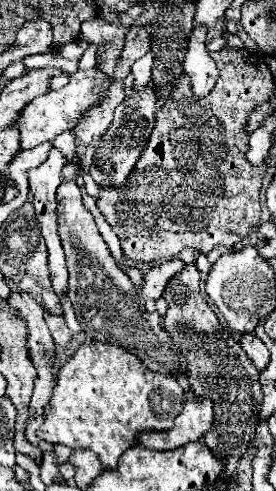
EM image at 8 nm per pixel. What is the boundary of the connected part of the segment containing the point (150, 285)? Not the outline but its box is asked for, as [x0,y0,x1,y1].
[139,259,185,300]

